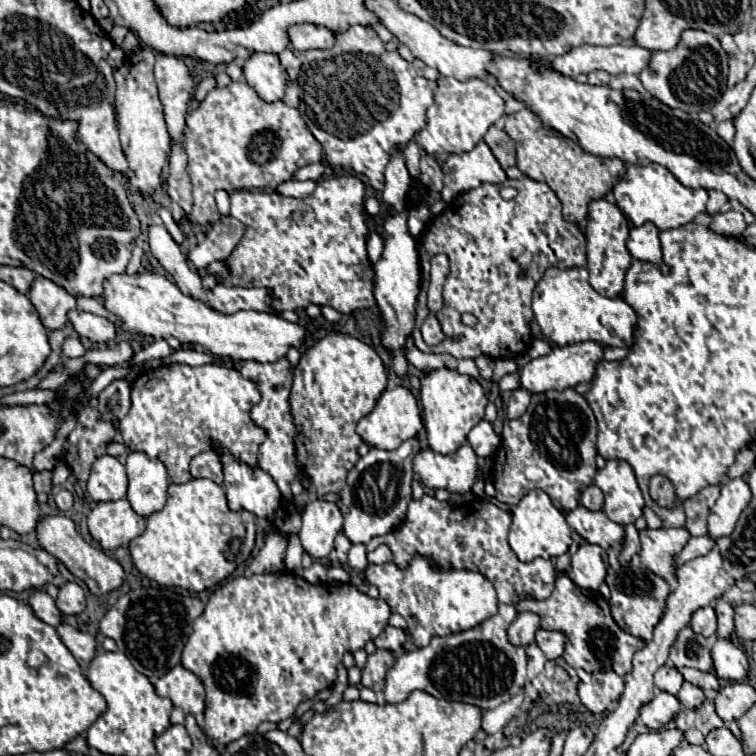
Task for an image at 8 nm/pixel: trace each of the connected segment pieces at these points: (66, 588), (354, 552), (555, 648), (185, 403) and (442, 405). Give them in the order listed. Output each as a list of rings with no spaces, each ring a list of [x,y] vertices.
[[[65,583],[55,603],[63,615],[79,615],[85,609],[85,591],[77,583]]]
[[[351,545],[351,549],[349,549],[349,565],[353,569],[357,569],[357,571],[363,571],[369,565],[363,545]]]
[[[539,629],[537,635],[535,635],[535,643],[545,653],[545,657],[549,661],[553,661],[553,659],[559,659],[563,655],[567,637],[561,631],[545,631],[545,629]]]
[[[181,363],[159,365],[157,369],[143,371],[133,381],[133,385],[131,385],[133,405],[131,405],[127,417],[123,417],[119,421],[119,431],[121,431],[125,445],[131,451],[143,451],[151,457],[159,457],[163,461],[163,465],[167,467],[171,483],[187,483],[191,479],[191,473],[189,473],[191,459],[203,451],[215,449],[213,441],[217,441],[225,453],[235,457],[235,461],[245,463],[251,469],[255,469],[255,467],[259,467],[259,463],[257,463],[259,443],[263,443],[267,437],[265,429],[255,425],[251,419],[251,409],[259,403],[259,399],[261,399],[259,385],[251,379],[245,379],[235,369],[225,369],[225,367],[217,367],[217,365],[191,367],[191,365],[181,365]]]
[[[451,369],[425,373],[425,377],[421,379],[421,409],[429,449],[441,455],[455,453],[461,445],[467,443],[467,433],[477,425],[477,421],[485,419],[485,407],[487,395],[475,379],[459,375]]]

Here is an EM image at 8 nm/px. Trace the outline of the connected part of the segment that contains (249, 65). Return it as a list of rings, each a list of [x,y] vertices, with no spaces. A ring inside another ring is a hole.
[[[253,53],[243,67],[247,83],[259,93],[267,103],[279,101],[285,95],[287,75],[279,65],[279,57],[271,53]]]

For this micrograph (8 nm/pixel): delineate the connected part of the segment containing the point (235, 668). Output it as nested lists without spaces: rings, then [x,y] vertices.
[[[277,573],[277,575],[251,575],[251,577],[235,577],[223,585],[219,585],[213,595],[209,597],[207,605],[205,605],[205,611],[201,617],[197,617],[197,621],[193,623],[193,633],[189,637],[189,641],[185,643],[185,649],[183,649],[183,659],[181,659],[181,665],[185,669],[189,669],[191,673],[195,673],[201,683],[205,685],[205,691],[207,691],[207,699],[205,699],[205,723],[203,723],[203,729],[209,737],[209,741],[217,747],[217,749],[223,749],[225,745],[237,741],[239,737],[247,735],[247,733],[253,733],[257,729],[259,723],[263,721],[271,721],[271,723],[279,723],[283,719],[289,719],[295,715],[297,707],[301,701],[305,699],[313,699],[317,697],[319,691],[323,689],[329,689],[335,685],[337,681],[337,665],[341,663],[343,655],[347,651],[355,653],[359,649],[363,649],[367,645],[367,641],[373,641],[387,625],[389,625],[389,617],[391,617],[391,611],[389,611],[389,605],[383,601],[383,599],[371,599],[369,595],[361,593],[355,585],[351,583],[343,583],[343,585],[329,585],[329,583],[319,583],[319,585],[313,585],[309,581],[305,581],[303,577],[297,577],[297,575],[291,575],[291,573]]]

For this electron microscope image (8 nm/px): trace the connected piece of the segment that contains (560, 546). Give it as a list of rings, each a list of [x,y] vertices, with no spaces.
[[[539,489],[529,491],[517,505],[511,507],[511,515],[513,515],[513,525],[509,531],[509,545],[519,557],[519,561],[527,563],[537,557],[553,559],[567,553],[571,545],[571,527],[565,521],[563,513],[551,503],[547,493]]]

